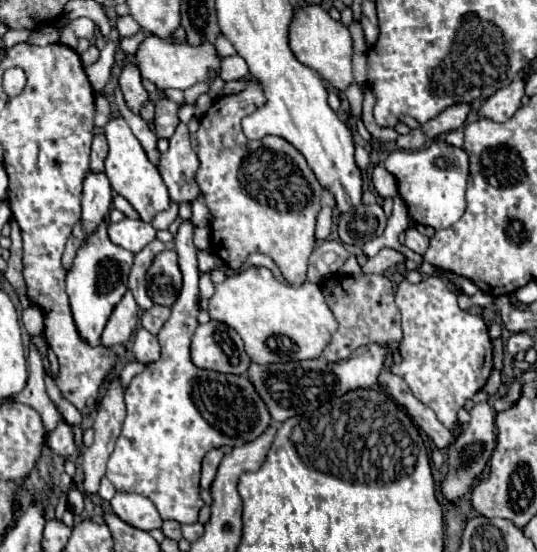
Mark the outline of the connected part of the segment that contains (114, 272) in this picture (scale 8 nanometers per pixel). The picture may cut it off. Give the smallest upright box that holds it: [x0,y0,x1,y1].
[67,221,133,345]

